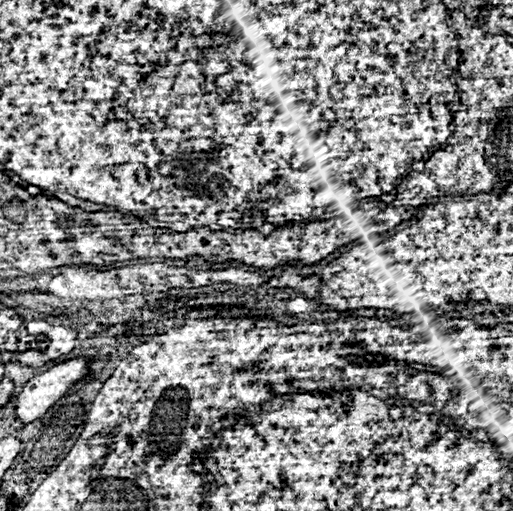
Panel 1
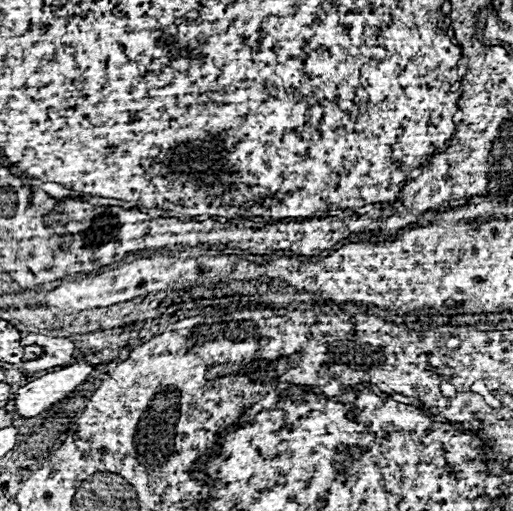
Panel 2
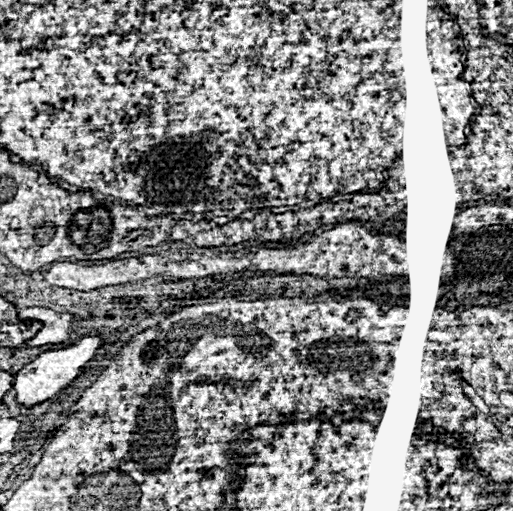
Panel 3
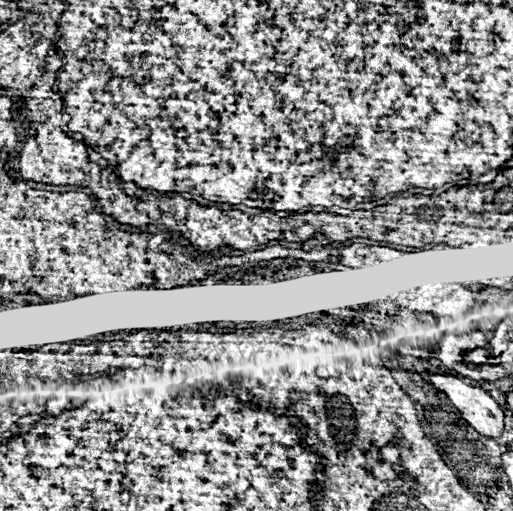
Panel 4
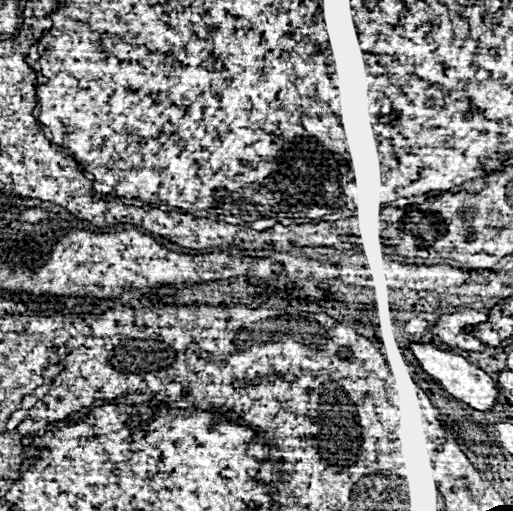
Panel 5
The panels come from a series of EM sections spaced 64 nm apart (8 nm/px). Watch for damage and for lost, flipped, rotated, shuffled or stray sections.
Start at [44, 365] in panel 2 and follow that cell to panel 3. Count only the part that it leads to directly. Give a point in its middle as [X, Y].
[56, 327]

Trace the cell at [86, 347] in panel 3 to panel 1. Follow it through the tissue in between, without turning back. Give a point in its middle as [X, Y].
[42, 391]

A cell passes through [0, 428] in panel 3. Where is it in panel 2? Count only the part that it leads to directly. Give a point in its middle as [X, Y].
[2, 443]

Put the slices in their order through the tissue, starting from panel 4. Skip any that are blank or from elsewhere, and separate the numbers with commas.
4, 1, 2, 5, 3

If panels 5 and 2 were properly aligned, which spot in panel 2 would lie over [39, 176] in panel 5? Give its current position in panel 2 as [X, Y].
[453, 178]

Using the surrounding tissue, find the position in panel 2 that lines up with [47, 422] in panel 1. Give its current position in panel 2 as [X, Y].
[39, 420]

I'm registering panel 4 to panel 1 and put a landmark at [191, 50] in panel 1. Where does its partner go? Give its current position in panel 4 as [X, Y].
[331, 30]

